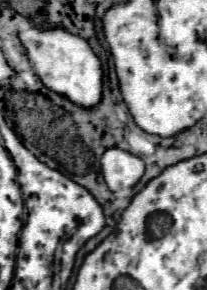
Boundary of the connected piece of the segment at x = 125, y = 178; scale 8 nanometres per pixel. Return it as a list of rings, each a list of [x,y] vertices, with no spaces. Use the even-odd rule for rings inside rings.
[[[107,148],[101,156],[101,172],[109,190],[117,192],[135,186],[145,172],[145,164],[131,152],[121,148]]]

